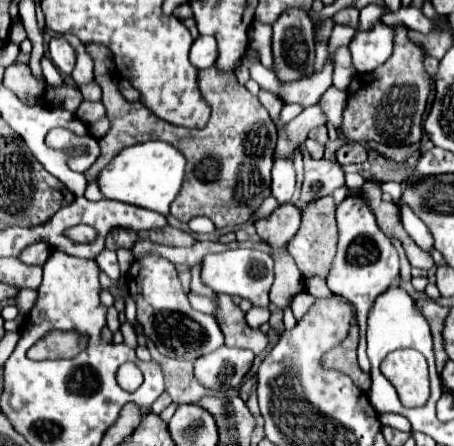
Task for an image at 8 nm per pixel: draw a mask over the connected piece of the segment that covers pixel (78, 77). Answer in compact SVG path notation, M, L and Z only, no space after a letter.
M64 35L66 39L70 39L70 45L74 45L74 49L78 51L78 63L72 71L72 79L74 83L80 87L80 85L86 85L86 83L92 83L94 81L94 75L92 75L92 61L90 61L90 55L86 53L82 41L74 35Z

